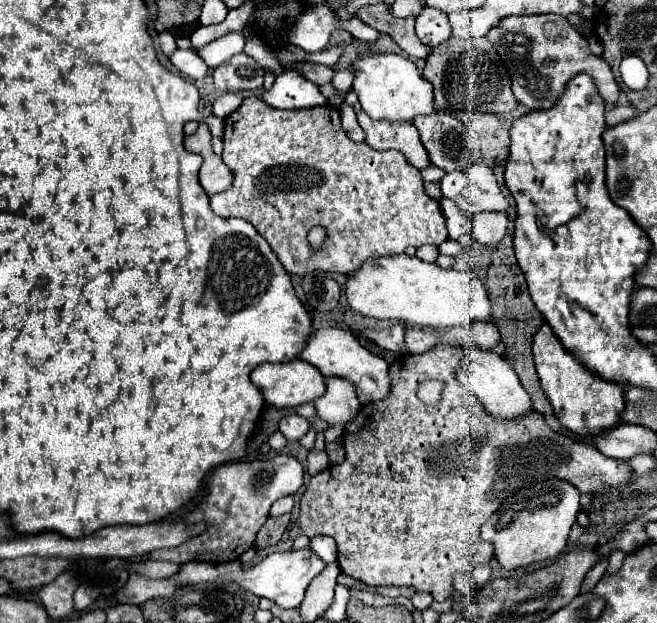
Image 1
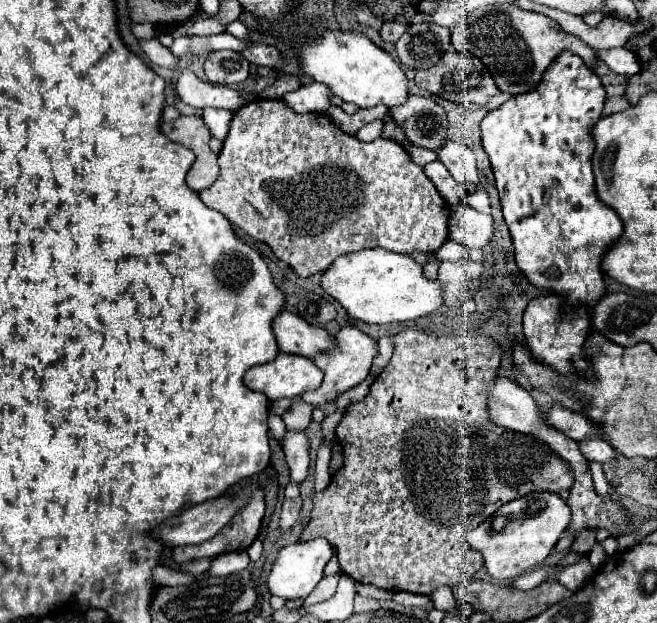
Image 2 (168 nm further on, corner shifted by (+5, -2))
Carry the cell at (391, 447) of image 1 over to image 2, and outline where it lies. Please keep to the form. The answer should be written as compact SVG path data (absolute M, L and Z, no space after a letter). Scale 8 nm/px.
M403 330L393 336L393 356L385 370L375 378L375 382L369 388L369 394L347 408L343 420L335 428L335 436L343 448L343 468L333 476L329 488L325 492L317 492L313 496L313 512L311 512L311 522L301 534L301 540L313 540L313 538L327 538L331 546L335 548L335 554L339 558L341 570L351 576L353 580L361 584L373 584L383 590L407 590L415 594L431 594L439 586L457 586L465 580L469 580L481 566L483 558L479 552L471 550L465 536L469 530L479 526L485 518L489 518L499 506L521 498L529 492L559 492L559 490L569 490L573 484L573 474L567 462L563 462L557 454L553 454L543 442L539 442L533 436L511 432L505 428L499 428L491 422L489 412L487 412L487 397L490 391L490 384L495 378L495 372L501 363L501 350L499 346L485 336L473 334L473 336L453 336L453 338L433 338L427 336L419 330Z

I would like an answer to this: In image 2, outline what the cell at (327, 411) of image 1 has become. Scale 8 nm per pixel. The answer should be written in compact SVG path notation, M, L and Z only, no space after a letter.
M345 326L341 328L337 334L335 334L335 342L339 342L339 346L333 350L333 352L327 352L327 354L319 354L319 358L313 358L313 362L325 372L325 378L321 382L319 388L303 394L301 398L313 406L321 406L329 400L335 400L341 392L357 386L359 382L363 382L369 374L369 368L371 368L371 362L377 354L377 342L373 338L369 338L367 334L363 334L359 328L355 326Z

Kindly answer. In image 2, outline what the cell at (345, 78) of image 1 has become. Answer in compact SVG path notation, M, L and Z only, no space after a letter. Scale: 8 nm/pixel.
M311 82L307 86L301 86L299 90L285 92L281 100L287 106L291 106L291 110L305 114L305 112L325 112L331 106L331 102L329 102L331 96L333 94L329 92L329 88L325 84Z

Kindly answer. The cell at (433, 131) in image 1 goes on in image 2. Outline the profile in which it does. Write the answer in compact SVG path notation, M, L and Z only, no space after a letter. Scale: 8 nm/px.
M417 94L407 96L403 106L389 108L389 118L403 128L411 144L429 150L439 150L447 140L447 116L445 110L431 98Z

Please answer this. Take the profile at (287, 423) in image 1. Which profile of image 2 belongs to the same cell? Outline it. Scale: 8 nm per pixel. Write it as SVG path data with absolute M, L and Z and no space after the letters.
M293 398L293 404L289 410L283 412L283 420L285 420L285 426L289 430L305 430L311 422L311 412L313 412L313 406L307 406L307 402L303 402L301 398Z

